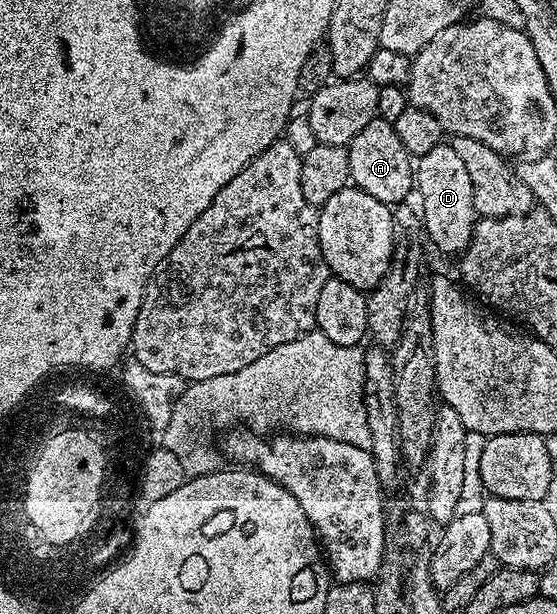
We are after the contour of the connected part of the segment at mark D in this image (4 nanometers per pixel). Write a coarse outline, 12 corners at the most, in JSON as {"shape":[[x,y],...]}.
{"shape":[[453,145],[416,159],[428,241],[458,255],[479,215]]}

